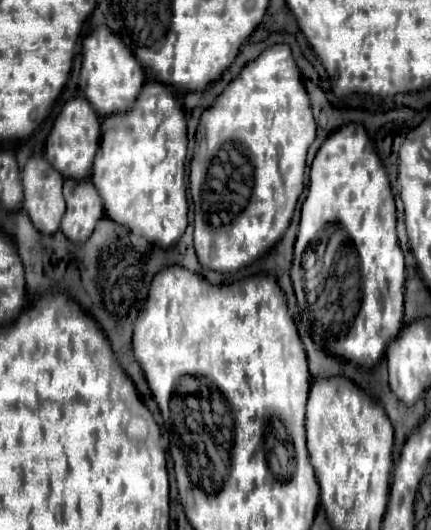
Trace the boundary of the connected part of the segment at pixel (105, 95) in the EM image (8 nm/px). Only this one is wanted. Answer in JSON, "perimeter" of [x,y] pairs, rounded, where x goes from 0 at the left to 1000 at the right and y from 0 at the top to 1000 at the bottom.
{"perimeter":[[[230,47],[220,51],[197,74],[193,74],[193,115],[188,115],[188,138],[183,138],[183,168],[206,187],[225,217],[248,221],[267,209],[290,209],[313,191],[327,160],[336,153],[332,123],[313,111],[304,92],[248,51]]]}

